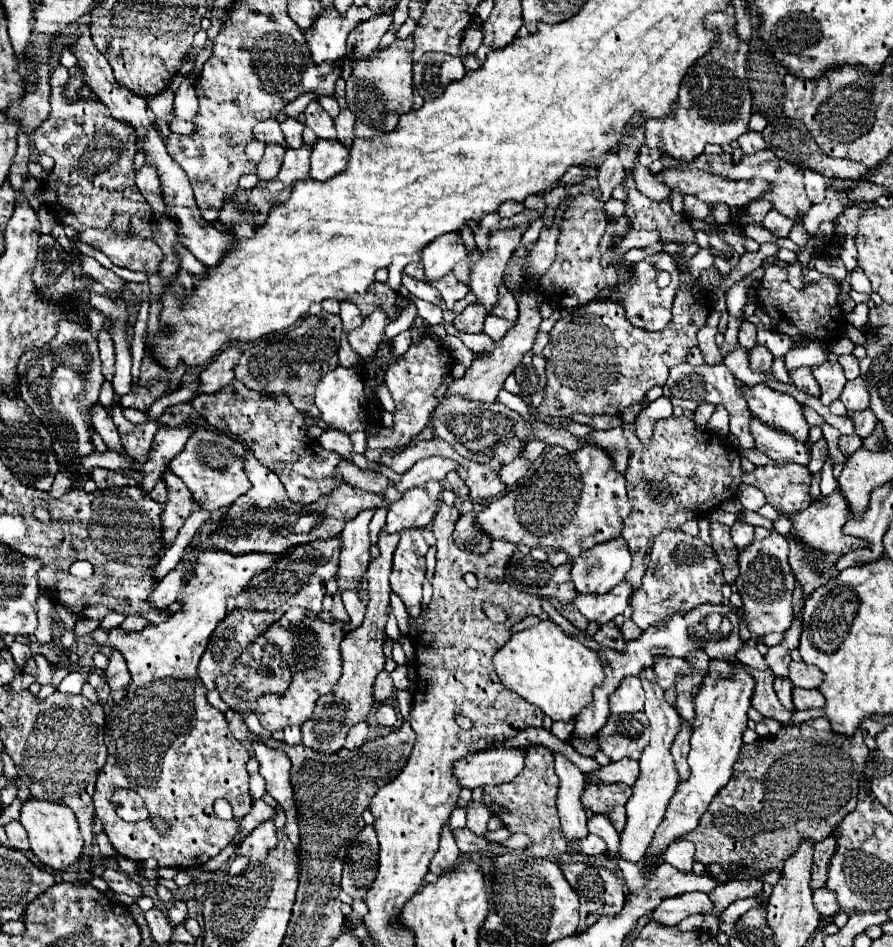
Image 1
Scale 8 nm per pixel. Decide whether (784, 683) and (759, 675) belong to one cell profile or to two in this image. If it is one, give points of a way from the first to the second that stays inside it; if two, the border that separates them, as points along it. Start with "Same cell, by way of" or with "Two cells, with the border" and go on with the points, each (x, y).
Two cells, with the border (775, 677), (773, 689), (775, 690), (778, 700), (780, 700), (780, 702), (785, 707), (787, 707), (788, 710), (793, 711)

